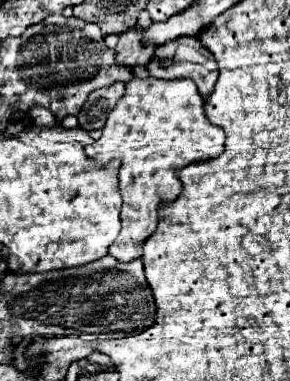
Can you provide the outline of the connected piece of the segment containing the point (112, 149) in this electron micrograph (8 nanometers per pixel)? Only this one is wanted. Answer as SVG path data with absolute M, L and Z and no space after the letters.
M134 77L126 85L126 93L116 103L114 111L110 111L108 121L102 129L102 137L84 149L86 155L98 163L112 159L122 161L122 231L112 243L110 255L122 263L128 263L142 257L144 241L156 231L158 209L172 203L180 195L180 169L218 157L224 151L224 131L208 121L202 95L190 79L164 81L156 77Z

